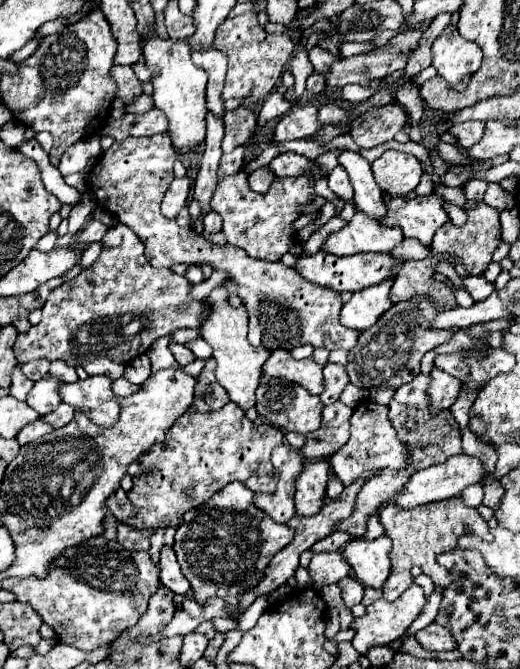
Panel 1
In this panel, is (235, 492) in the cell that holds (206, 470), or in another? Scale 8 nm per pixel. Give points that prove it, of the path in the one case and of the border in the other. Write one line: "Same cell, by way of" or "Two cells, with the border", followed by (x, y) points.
Two cells, with the border (177, 528), (184, 522), (184, 515), (188, 511), (193, 511), (196, 507), (204, 505), (218, 491), (221, 491), (234, 481), (244, 483), (255, 494)

